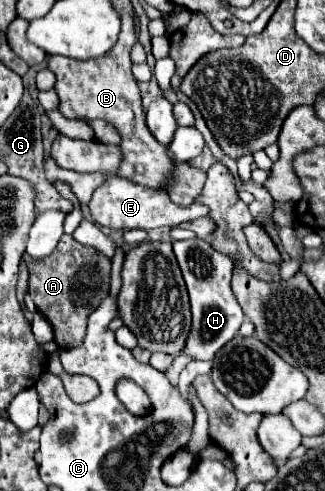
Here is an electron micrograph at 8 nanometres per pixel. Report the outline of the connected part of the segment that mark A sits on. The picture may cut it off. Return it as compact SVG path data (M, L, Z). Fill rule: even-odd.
M62 235L54 253L32 265L32 257L24 257L28 265L28 293L38 311L46 315L54 329L54 341L60 349L80 347L86 335L88 315L100 305L110 291L110 259L98 253L94 247L80 245L72 235Z

